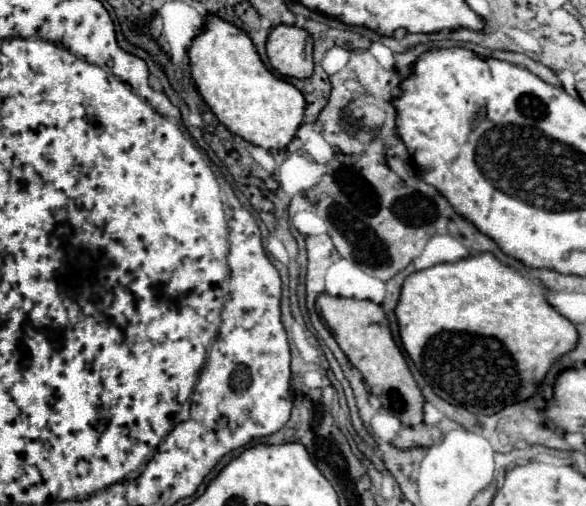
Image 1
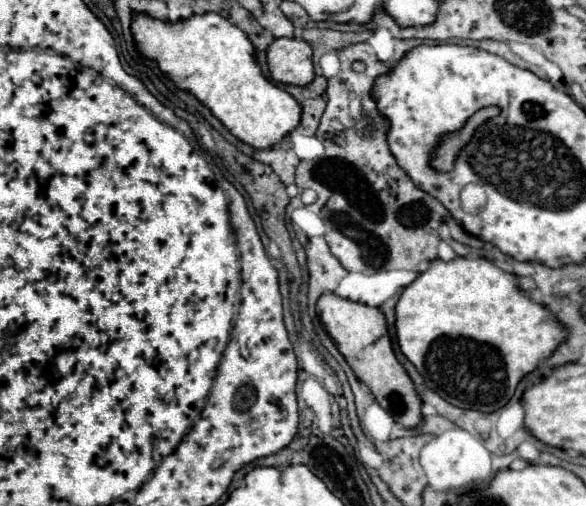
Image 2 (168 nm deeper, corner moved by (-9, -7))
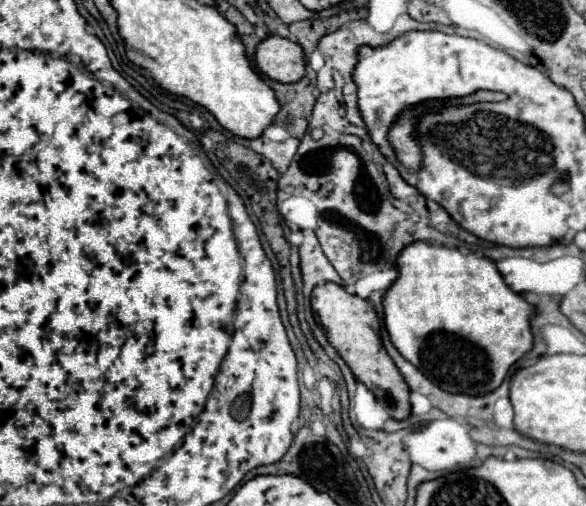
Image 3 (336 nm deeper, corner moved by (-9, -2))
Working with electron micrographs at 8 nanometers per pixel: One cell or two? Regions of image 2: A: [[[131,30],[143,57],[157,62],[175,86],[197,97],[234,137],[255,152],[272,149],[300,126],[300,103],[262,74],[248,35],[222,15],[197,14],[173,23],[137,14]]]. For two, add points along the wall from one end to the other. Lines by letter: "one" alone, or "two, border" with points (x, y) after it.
A: one

